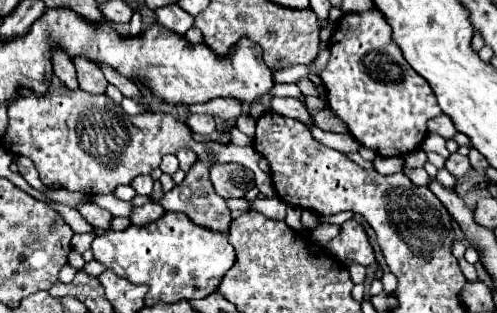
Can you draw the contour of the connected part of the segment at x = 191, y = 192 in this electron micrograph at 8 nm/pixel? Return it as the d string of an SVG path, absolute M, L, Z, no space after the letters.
M196 161L196 165L186 175L186 179L180 185L176 185L174 189L170 189L168 193L164 193L160 203L166 211L174 211L174 213L180 211L180 213L188 215L188 219L192 219L192 223L196 223L200 227L208 227L212 231L218 229L218 233L224 233L224 231L228 231L228 227L232 223L232 215L226 205L226 199L214 191L210 177L208 177L208 169L210 169L210 163Z

